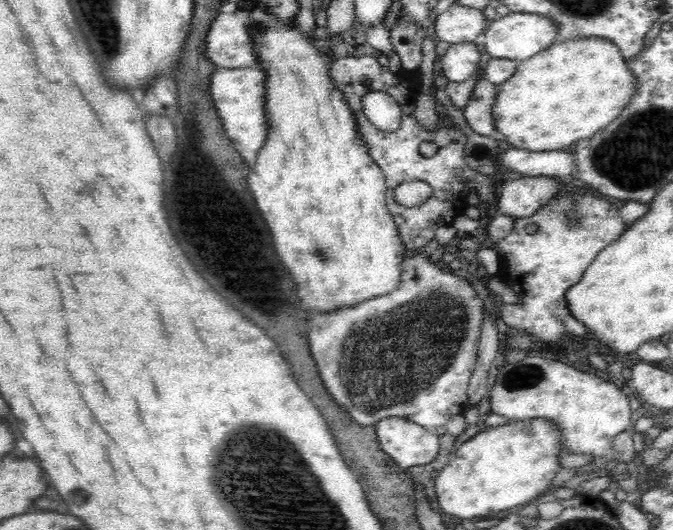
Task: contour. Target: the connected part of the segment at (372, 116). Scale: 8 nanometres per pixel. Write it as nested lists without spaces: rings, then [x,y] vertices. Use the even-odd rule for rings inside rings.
[[[372,87],[364,94],[362,110],[376,128],[386,132],[395,131],[402,122],[400,105],[381,87]]]

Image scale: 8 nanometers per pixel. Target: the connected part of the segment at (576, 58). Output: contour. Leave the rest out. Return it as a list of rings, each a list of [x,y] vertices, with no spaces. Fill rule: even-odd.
[[[602,37],[558,40],[534,56],[524,59],[512,78],[499,85],[500,90],[492,106],[498,140],[506,138],[516,148],[542,152],[572,146],[576,141],[594,136],[606,124],[614,122],[636,94],[638,79],[626,61],[616,43]]]

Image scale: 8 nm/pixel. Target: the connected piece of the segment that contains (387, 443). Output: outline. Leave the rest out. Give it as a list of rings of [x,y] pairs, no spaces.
[[[388,417],[375,425],[380,448],[402,469],[432,462],[439,453],[439,436],[404,417]]]

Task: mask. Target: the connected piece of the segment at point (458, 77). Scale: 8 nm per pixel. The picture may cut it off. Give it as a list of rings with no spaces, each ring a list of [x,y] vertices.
[[[474,41],[450,45],[440,58],[441,72],[450,82],[464,82],[478,70],[480,50]]]

